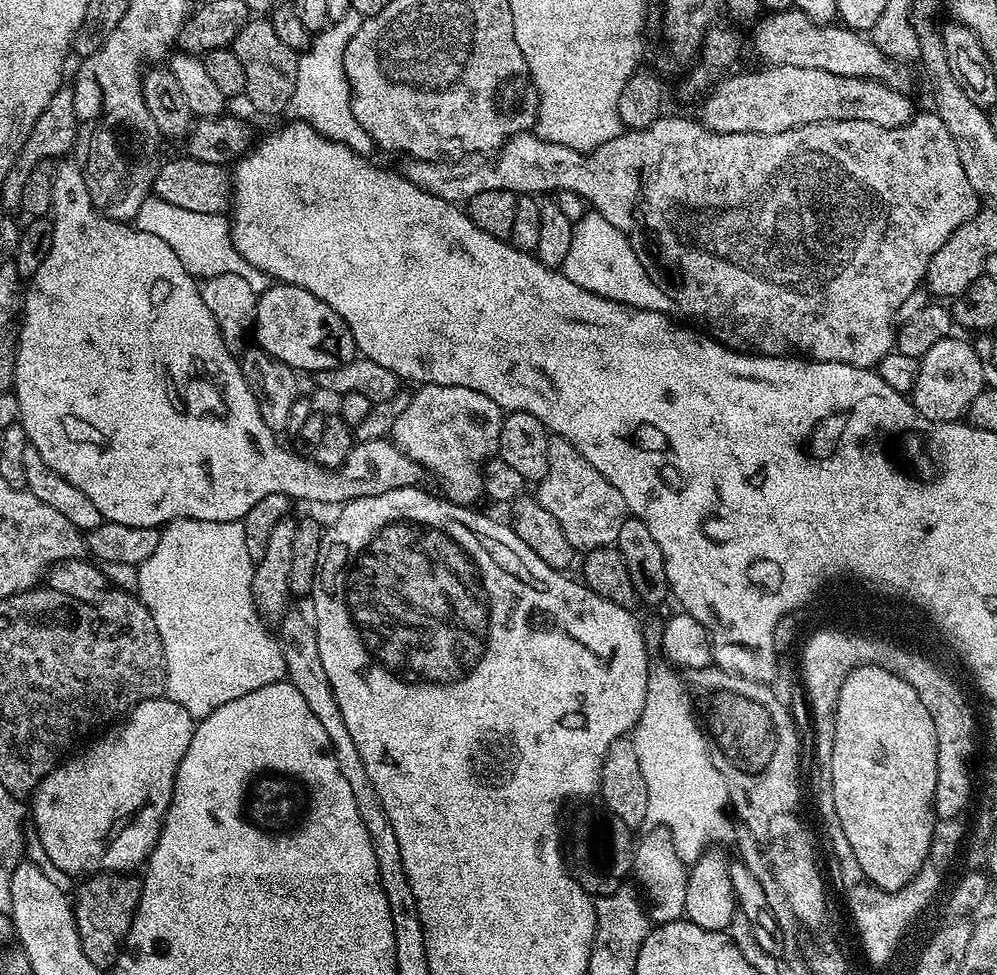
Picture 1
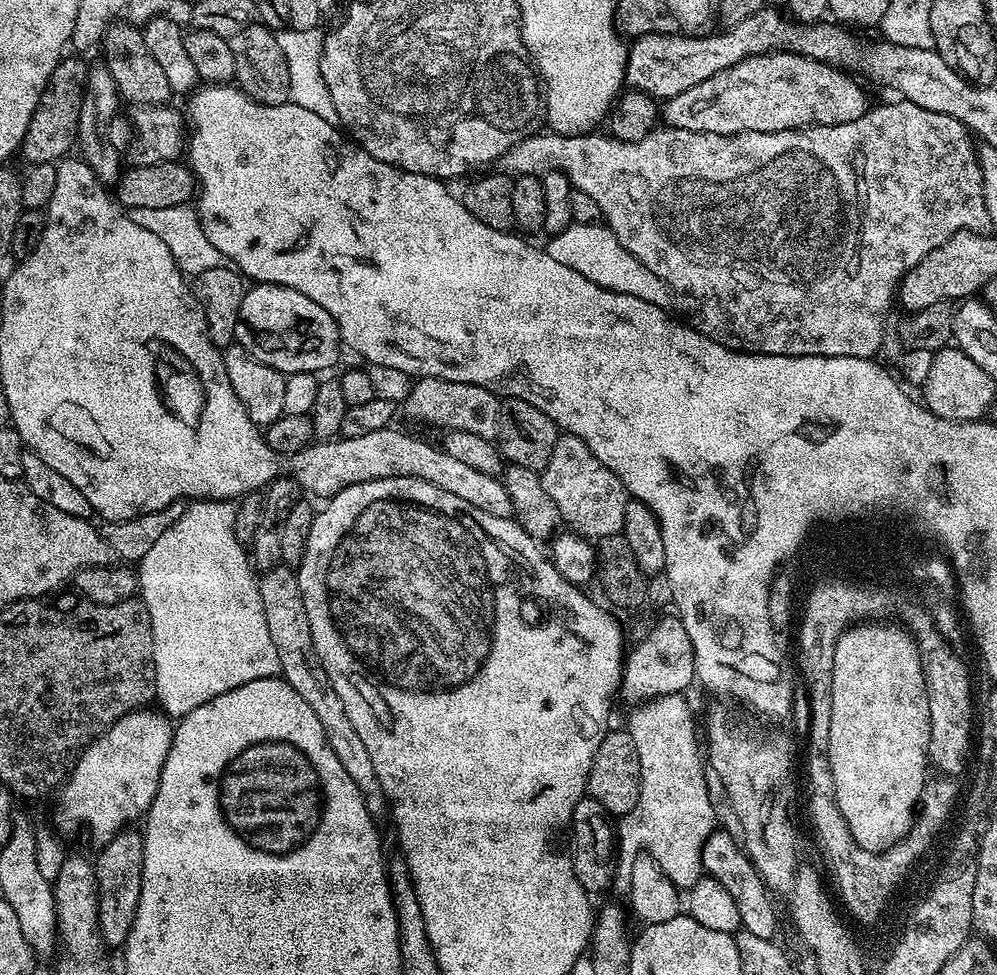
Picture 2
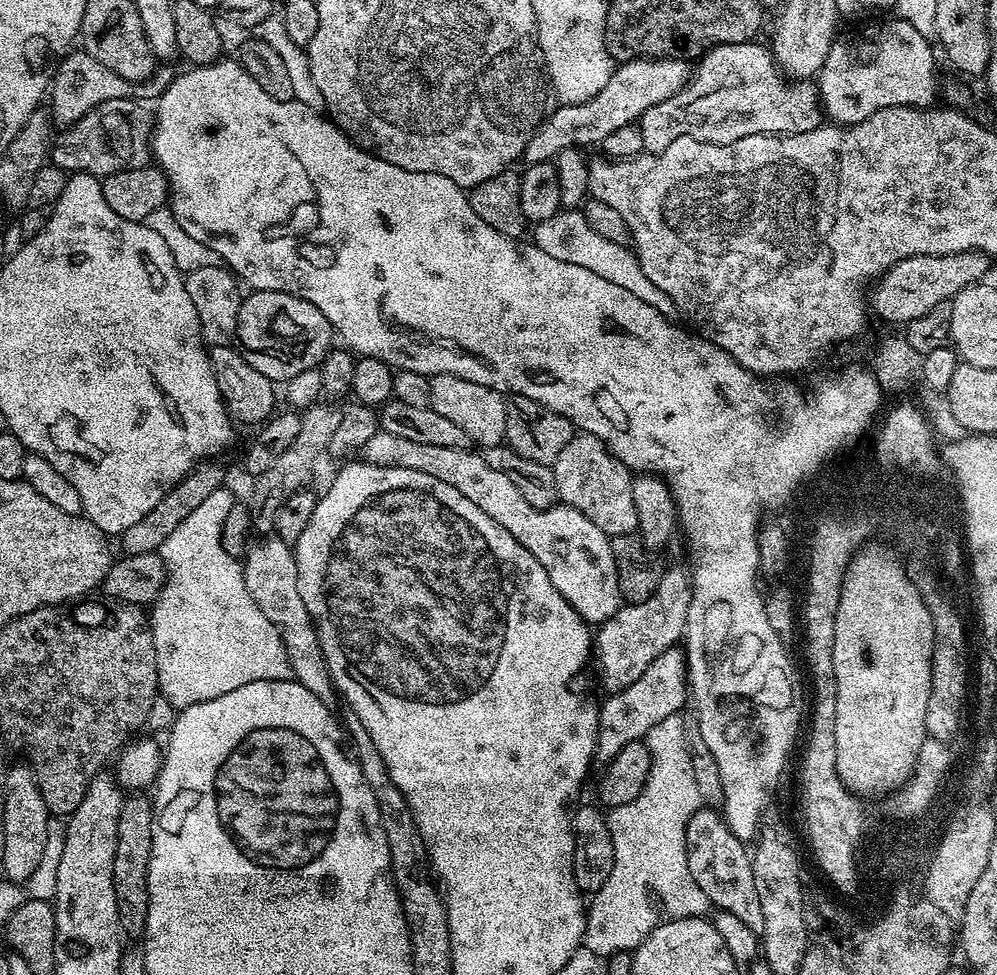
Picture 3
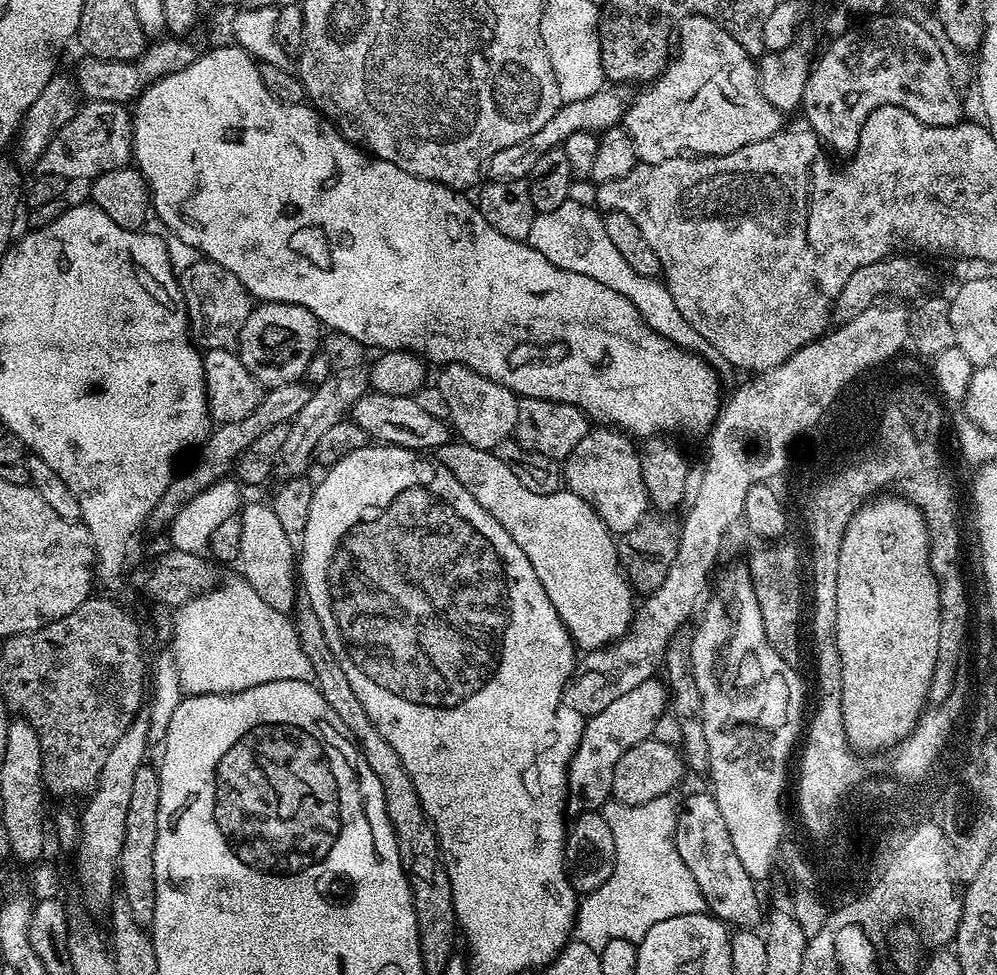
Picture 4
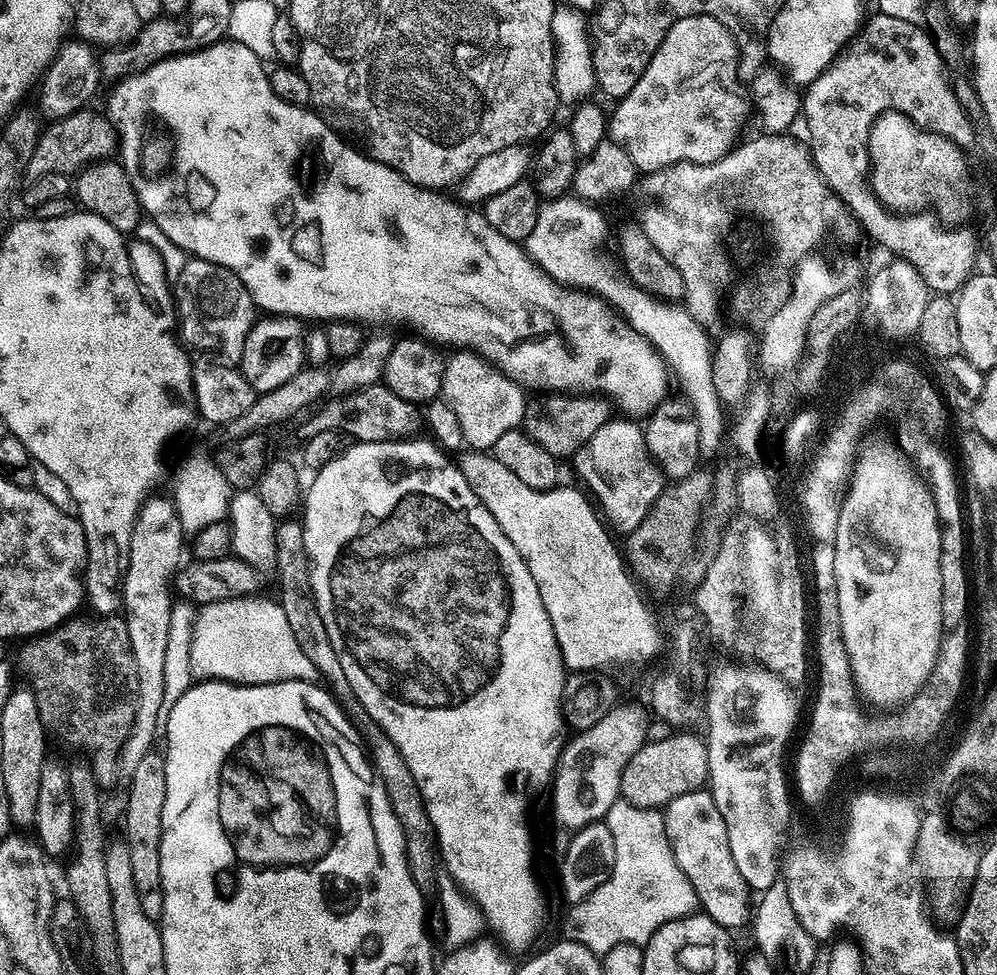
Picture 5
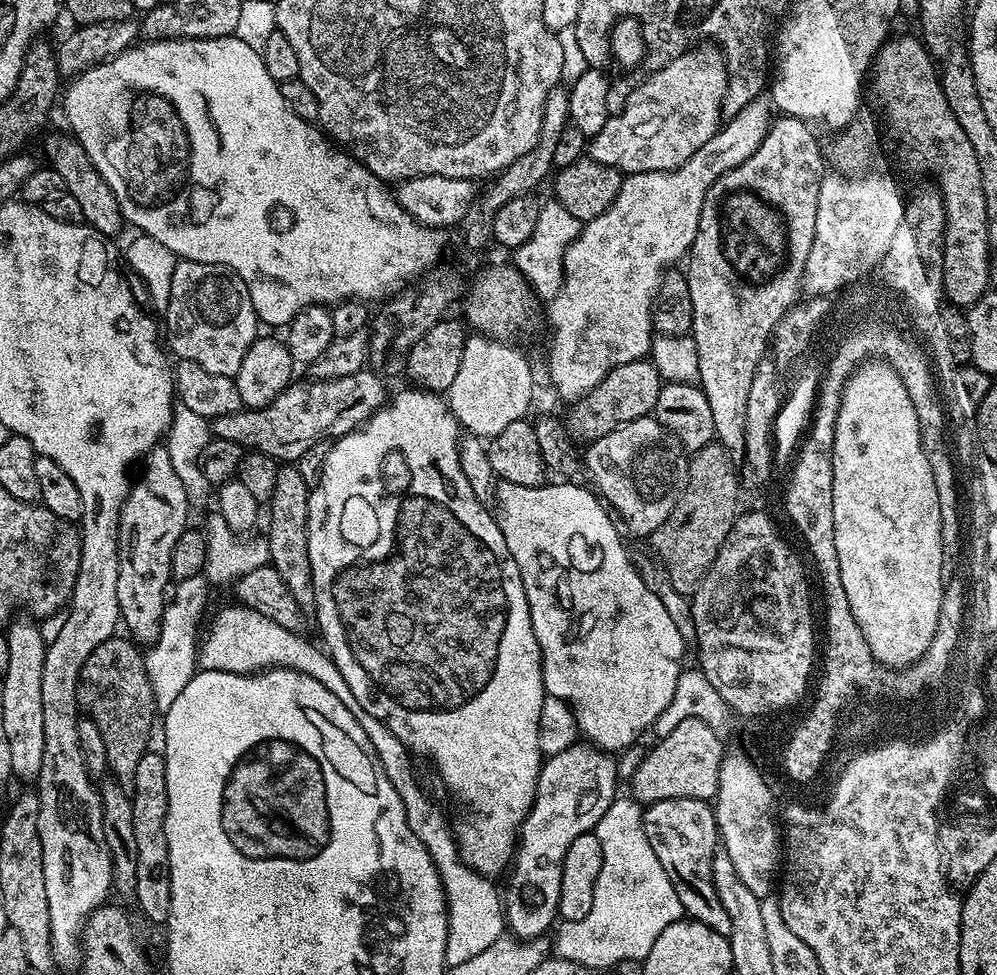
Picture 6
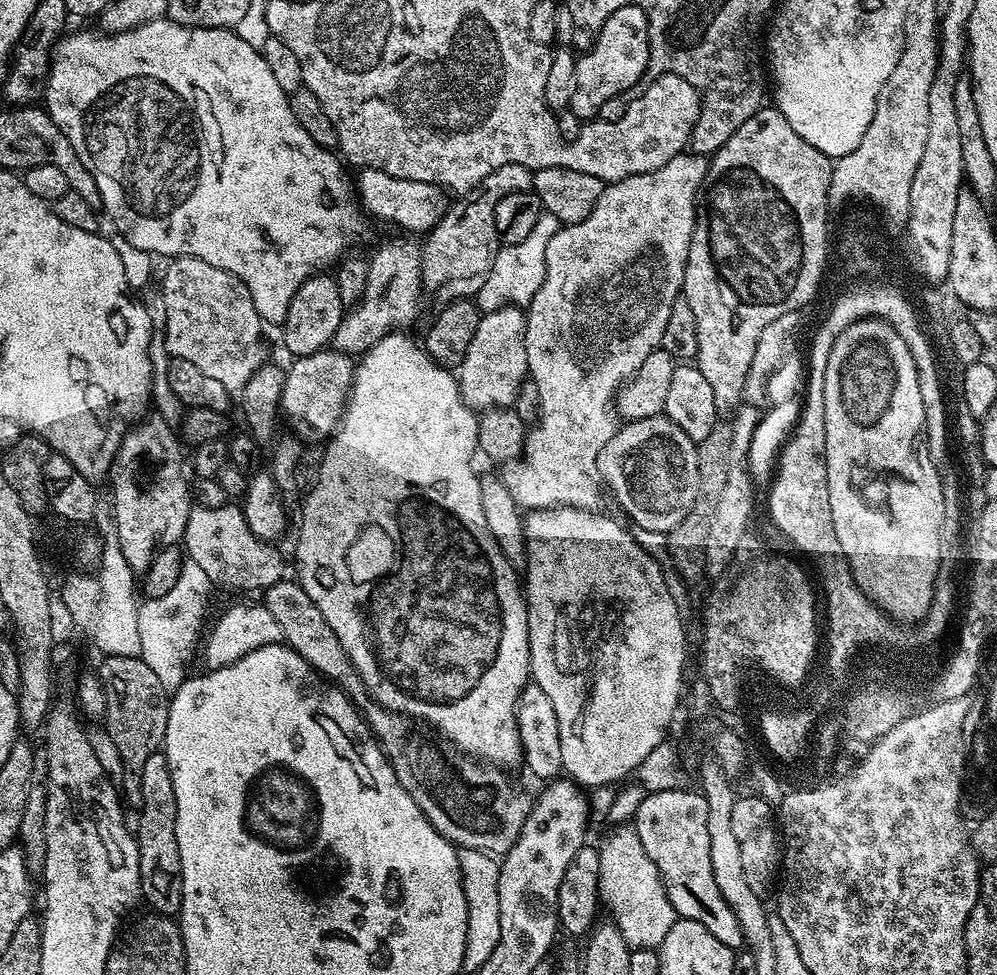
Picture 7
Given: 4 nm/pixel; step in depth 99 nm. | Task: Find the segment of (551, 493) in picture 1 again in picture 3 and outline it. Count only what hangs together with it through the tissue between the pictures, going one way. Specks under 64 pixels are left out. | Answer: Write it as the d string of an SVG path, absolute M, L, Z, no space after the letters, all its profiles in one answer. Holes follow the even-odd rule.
M587 434L573 438L555 465L559 499L586 514L598 530L609 536L631 536L637 531L638 510L634 510L633 473L616 460L598 438Z

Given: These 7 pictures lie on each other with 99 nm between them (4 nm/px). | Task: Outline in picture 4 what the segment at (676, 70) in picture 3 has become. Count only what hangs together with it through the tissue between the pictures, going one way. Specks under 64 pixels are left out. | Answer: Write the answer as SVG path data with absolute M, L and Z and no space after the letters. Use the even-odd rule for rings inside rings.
M605 86L594 94L590 94L590 98L585 100L570 100L561 103L559 105L561 108L541 128L539 125L521 144L506 146L506 150L498 150L498 154L491 156L486 165L487 175L494 180L523 180L531 173L534 162L542 158L542 154L546 154L552 148L563 146L566 138L570 138L570 134L579 132L601 134L608 128L619 125L623 121L625 112L628 111L630 103L628 90L624 86Z

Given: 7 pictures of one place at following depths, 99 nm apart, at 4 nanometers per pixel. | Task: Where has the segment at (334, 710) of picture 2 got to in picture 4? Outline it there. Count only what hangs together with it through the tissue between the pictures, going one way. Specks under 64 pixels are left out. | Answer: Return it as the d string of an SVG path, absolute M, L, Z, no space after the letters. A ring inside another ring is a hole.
M271 503L243 505L239 513L242 524L240 544L240 566L242 578L266 602L266 606L274 606L274 610L288 614L296 607L298 599L298 556L294 551L293 537L282 530L282 525L275 516Z

